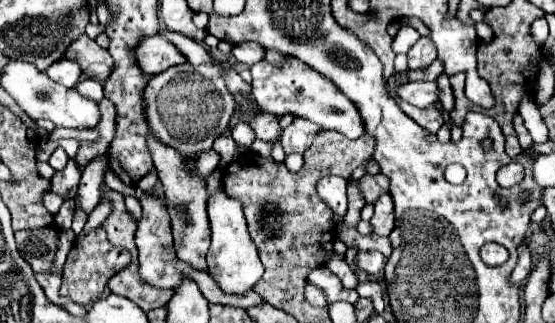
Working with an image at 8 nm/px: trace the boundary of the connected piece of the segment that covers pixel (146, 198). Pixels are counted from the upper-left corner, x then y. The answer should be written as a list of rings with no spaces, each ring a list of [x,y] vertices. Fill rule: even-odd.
[[[107,169],[105,173],[105,183],[109,189],[119,189],[119,193],[123,195],[133,195],[141,207],[143,207],[143,215],[139,219],[139,227],[137,227],[137,233],[135,233],[135,243],[137,243],[137,249],[139,249],[139,273],[141,277],[153,285],[153,287],[159,287],[159,289],[175,289],[181,285],[181,281],[185,277],[189,277],[191,281],[195,281],[199,285],[199,291],[203,293],[203,297],[209,301],[209,303],[221,303],[221,305],[233,305],[233,307],[251,307],[251,305],[261,305],[263,301],[259,299],[259,295],[255,291],[249,291],[249,293],[241,293],[241,295],[231,295],[231,293],[223,293],[221,287],[213,281],[213,277],[209,277],[209,273],[205,271],[197,271],[193,269],[189,263],[177,259],[175,255],[175,247],[173,247],[173,237],[171,237],[171,223],[169,223],[169,213],[167,213],[167,207],[163,203],[163,199],[159,197],[153,197],[151,193],[147,191],[141,191],[137,185],[131,185],[131,187],[125,187],[123,181],[119,181],[119,177]]]

